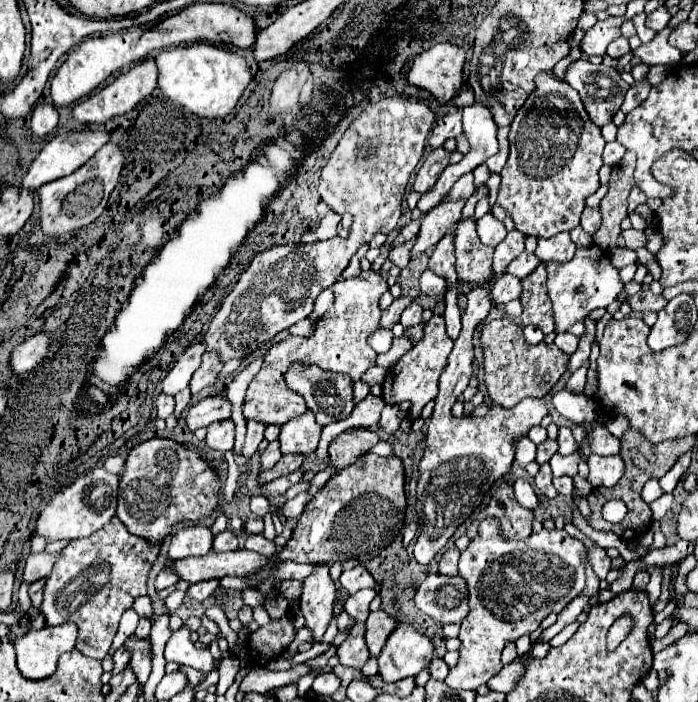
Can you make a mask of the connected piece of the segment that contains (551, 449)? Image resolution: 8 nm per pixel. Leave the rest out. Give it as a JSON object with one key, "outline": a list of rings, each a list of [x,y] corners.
{"outline":[[[547,439],[547,441],[543,441],[543,443],[539,443],[537,445],[537,457],[535,457],[535,461],[539,463],[539,465],[543,465],[543,463],[547,463],[549,459],[551,459],[551,455],[557,451],[557,441],[555,439]]]}

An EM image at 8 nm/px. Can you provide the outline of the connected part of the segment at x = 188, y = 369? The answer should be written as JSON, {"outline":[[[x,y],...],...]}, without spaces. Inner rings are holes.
{"outline":[[[203,341],[187,347],[187,351],[177,359],[175,367],[169,371],[169,375],[163,381],[163,393],[165,395],[173,397],[189,385],[189,379],[193,377],[195,369],[199,367],[203,353],[205,353],[205,343]]]}

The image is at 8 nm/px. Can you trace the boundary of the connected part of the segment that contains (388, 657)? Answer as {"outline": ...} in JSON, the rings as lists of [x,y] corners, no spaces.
{"outline":[[[401,623],[391,639],[387,639],[379,661],[379,675],[385,683],[395,683],[405,677],[415,677],[427,669],[433,659],[433,643],[407,623]]]}

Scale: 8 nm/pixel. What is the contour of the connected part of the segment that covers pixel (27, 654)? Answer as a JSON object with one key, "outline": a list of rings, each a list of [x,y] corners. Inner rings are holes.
{"outline":[[[65,623],[57,627],[43,627],[31,631],[19,641],[15,641],[17,669],[25,679],[39,681],[55,673],[57,659],[61,653],[75,647],[77,629],[75,623]]]}

